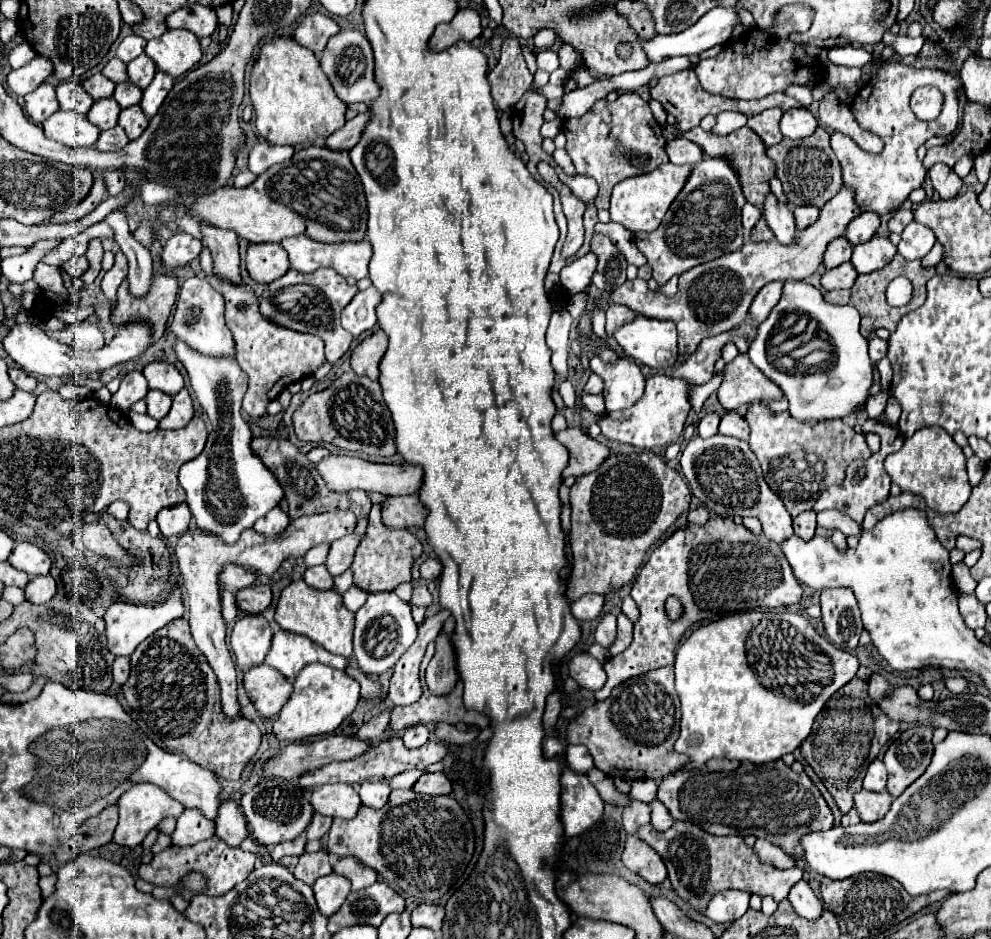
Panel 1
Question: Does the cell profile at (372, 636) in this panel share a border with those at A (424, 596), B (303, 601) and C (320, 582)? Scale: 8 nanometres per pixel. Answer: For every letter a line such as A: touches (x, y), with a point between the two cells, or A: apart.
A: touches (417, 606)
B: touches (352, 634)
C: apart

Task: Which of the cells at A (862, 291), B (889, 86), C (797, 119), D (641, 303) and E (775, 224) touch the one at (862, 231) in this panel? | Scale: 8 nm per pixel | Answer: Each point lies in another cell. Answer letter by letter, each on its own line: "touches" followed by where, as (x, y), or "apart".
A: apart
B: touches (872, 211)
C: apart
D: touches (850, 221)
E: apart

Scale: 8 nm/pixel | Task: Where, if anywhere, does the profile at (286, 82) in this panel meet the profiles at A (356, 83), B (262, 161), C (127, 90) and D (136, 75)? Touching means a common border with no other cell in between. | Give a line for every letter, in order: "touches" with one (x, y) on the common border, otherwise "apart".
A: touches (326, 74)
B: touches (277, 143)
C: apart
D: apart

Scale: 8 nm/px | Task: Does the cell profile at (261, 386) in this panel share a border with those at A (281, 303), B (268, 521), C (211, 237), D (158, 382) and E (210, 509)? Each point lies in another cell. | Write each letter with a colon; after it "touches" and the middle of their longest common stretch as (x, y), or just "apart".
A: touches (292, 329)
B: apart
C: touches (212, 270)
D: apart
E: touches (247, 382)

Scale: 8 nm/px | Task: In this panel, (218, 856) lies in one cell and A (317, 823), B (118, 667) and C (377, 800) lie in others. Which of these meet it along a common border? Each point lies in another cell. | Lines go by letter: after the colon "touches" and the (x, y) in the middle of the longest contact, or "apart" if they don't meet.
A: apart
B: apart
C: apart

